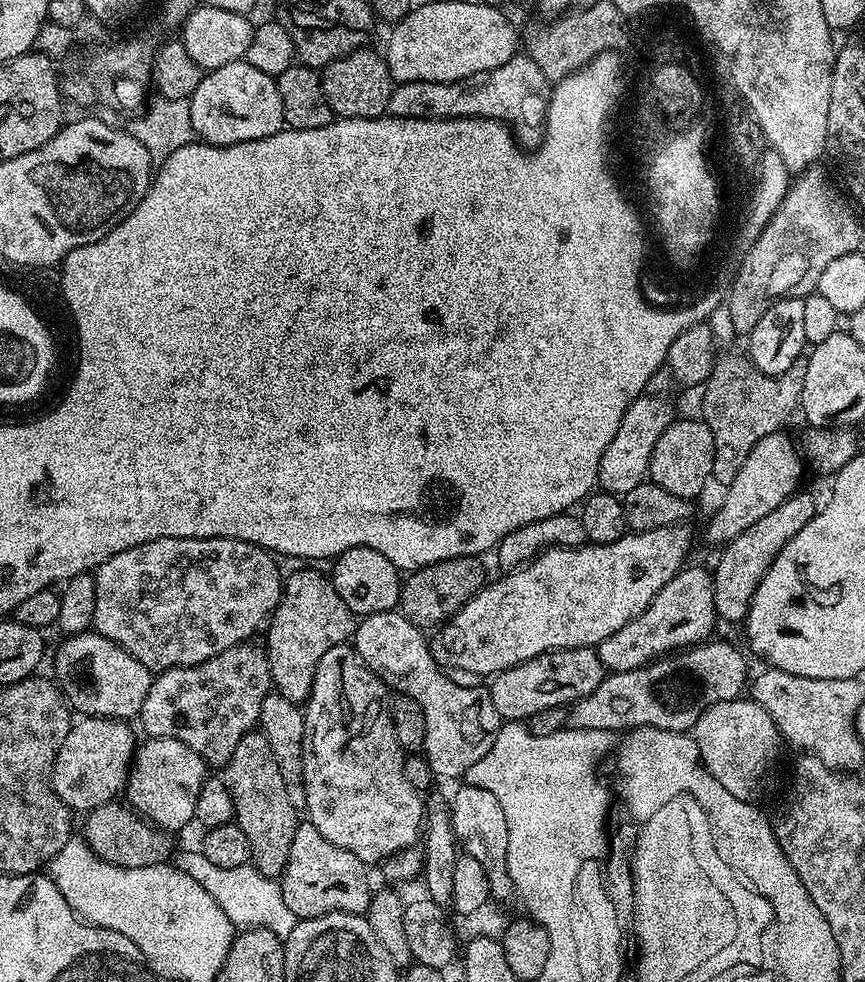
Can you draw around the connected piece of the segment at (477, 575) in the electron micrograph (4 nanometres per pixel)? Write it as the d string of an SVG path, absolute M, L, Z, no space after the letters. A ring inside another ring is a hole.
M459 556L407 573L400 586L400 615L421 630L443 625L444 621L462 610L462 606L466 606L466 602L470 602L470 598L474 598L484 587L486 577L482 561L480 556Z

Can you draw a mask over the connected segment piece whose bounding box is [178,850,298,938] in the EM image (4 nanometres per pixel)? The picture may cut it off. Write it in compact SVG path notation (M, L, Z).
M196 850L182 853L180 860L178 856L178 867L190 874L190 878L194 878L194 882L198 882L198 886L210 893L210 898L214 898L218 906L222 906L222 914L230 918L233 929L265 928L281 938L294 930L298 917L292 913L290 906L286 906L279 879L262 874L255 864L214 866L214 862L210 862L210 858L206 858L203 851Z

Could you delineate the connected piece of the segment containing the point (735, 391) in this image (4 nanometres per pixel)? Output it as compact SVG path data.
M721 355L712 373L702 385L704 391L704 413L702 419L710 434L714 434L714 466L712 480L727 486L734 474L742 470L742 462L750 455L750 450L770 434L781 431L784 423L800 407L802 382L806 382L807 359L801 358L781 376L767 376L759 372L752 361L740 356Z

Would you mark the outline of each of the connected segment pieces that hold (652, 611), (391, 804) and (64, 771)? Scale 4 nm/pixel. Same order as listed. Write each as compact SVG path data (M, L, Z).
M685 566L680 572L658 590L658 594L622 630L614 630L610 638L595 645L598 658L608 672L625 672L638 670L651 660L659 660L682 648L691 648L693 644L703 644L713 635L712 627L718 624L714 590L712 589L712 572L704 568Z
M351 643L330 646L318 662L304 708L304 808L322 838L350 850L365 866L397 856L404 848L413 847L421 835L426 804L421 793L406 782L405 755L394 738L390 689L384 679L366 666Z
M84 716L73 723L66 734L66 742L62 742L62 750L58 750L58 758L52 771L52 788L73 813L87 814L98 806L111 804L119 797L116 796L119 792L121 795L125 791L138 747L138 739L136 740L135 734L132 733L132 726L123 720L111 720L105 716Z

